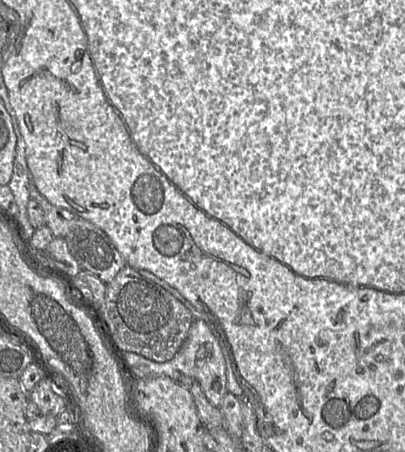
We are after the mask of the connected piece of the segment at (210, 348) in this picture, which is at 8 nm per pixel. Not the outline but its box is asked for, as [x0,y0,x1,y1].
[172,319,228,407]

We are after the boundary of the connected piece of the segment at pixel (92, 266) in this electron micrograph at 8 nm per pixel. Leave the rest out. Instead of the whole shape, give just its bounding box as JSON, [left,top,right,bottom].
[64,217,126,283]

